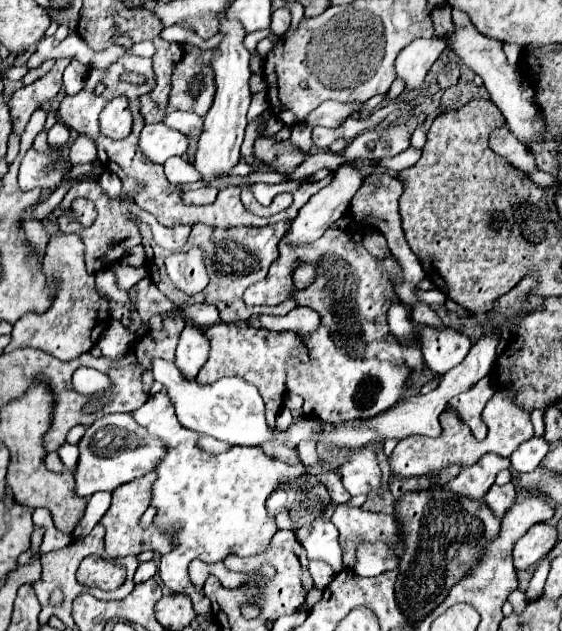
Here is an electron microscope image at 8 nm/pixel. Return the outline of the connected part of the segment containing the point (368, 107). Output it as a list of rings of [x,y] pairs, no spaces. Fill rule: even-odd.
[[[386,94],[376,95],[370,98],[367,102],[363,103],[363,106],[357,111],[359,119],[368,118],[376,108],[376,106],[385,98]]]

